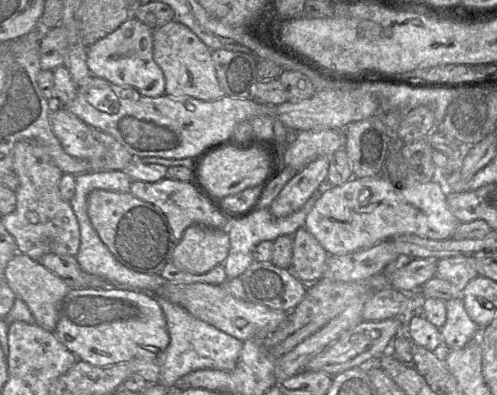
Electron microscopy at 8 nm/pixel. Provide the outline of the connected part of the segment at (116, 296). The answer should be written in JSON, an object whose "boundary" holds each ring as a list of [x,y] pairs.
{"boundary":[[[118,287],[71,288],[61,302],[54,333],[77,360],[94,366],[134,359],[156,361],[170,343],[157,298],[151,293]]]}

